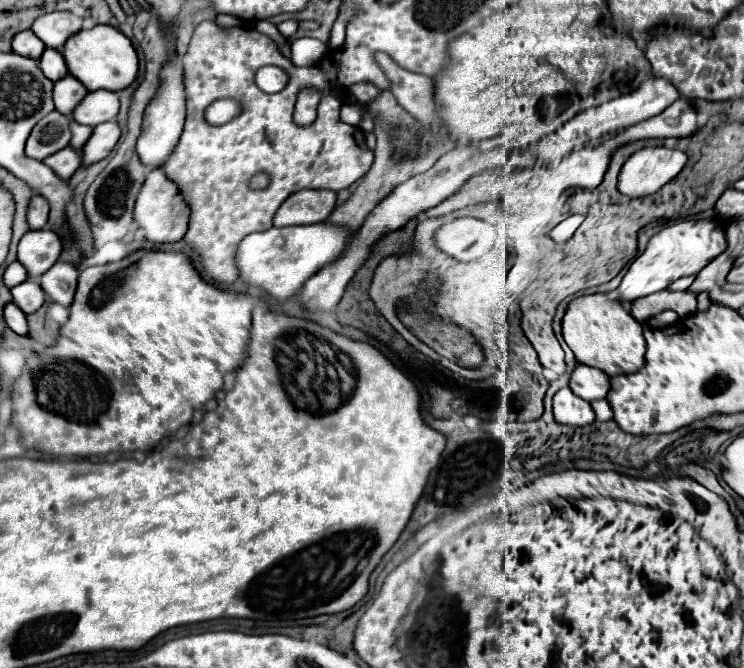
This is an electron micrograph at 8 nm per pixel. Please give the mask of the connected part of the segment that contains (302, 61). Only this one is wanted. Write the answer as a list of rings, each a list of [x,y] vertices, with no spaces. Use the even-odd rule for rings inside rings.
[[[299,38],[291,42],[291,62],[295,66],[315,66],[327,52],[327,44],[315,38]]]

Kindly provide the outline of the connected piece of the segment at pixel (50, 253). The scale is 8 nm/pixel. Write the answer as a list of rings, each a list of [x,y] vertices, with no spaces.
[[[35,230],[19,242],[19,262],[27,268],[29,278],[37,280],[45,274],[61,254],[61,238],[53,230]]]

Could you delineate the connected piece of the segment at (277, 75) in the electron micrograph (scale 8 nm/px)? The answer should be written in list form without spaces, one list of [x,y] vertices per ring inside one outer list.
[[[265,66],[257,72],[257,86],[265,92],[279,92],[287,84],[287,74],[281,68]]]

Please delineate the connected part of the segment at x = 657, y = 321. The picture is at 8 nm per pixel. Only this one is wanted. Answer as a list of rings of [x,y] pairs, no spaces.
[[[666,310],[652,317],[648,325],[651,328],[663,328],[673,322],[677,322],[679,316],[672,310]]]

